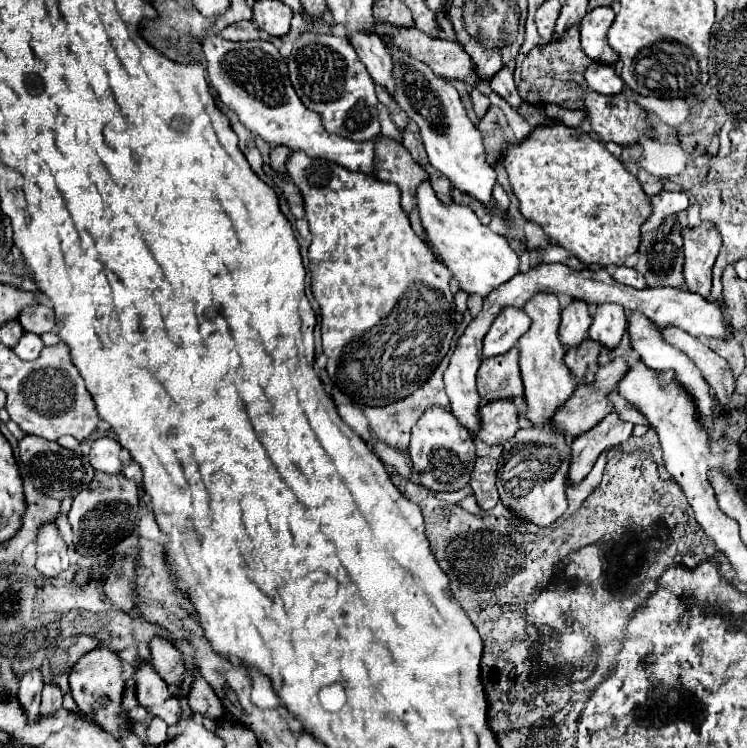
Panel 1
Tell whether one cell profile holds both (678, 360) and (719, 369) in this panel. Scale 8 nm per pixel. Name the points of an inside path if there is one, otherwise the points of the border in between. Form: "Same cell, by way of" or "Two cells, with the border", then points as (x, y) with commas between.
Two cells, with the border (662, 338), (666, 343), (672, 344), (672, 347), (684, 351), (692, 359), (696, 367), (702, 372), (708, 385), (710, 385), (711, 392), (715, 397)

